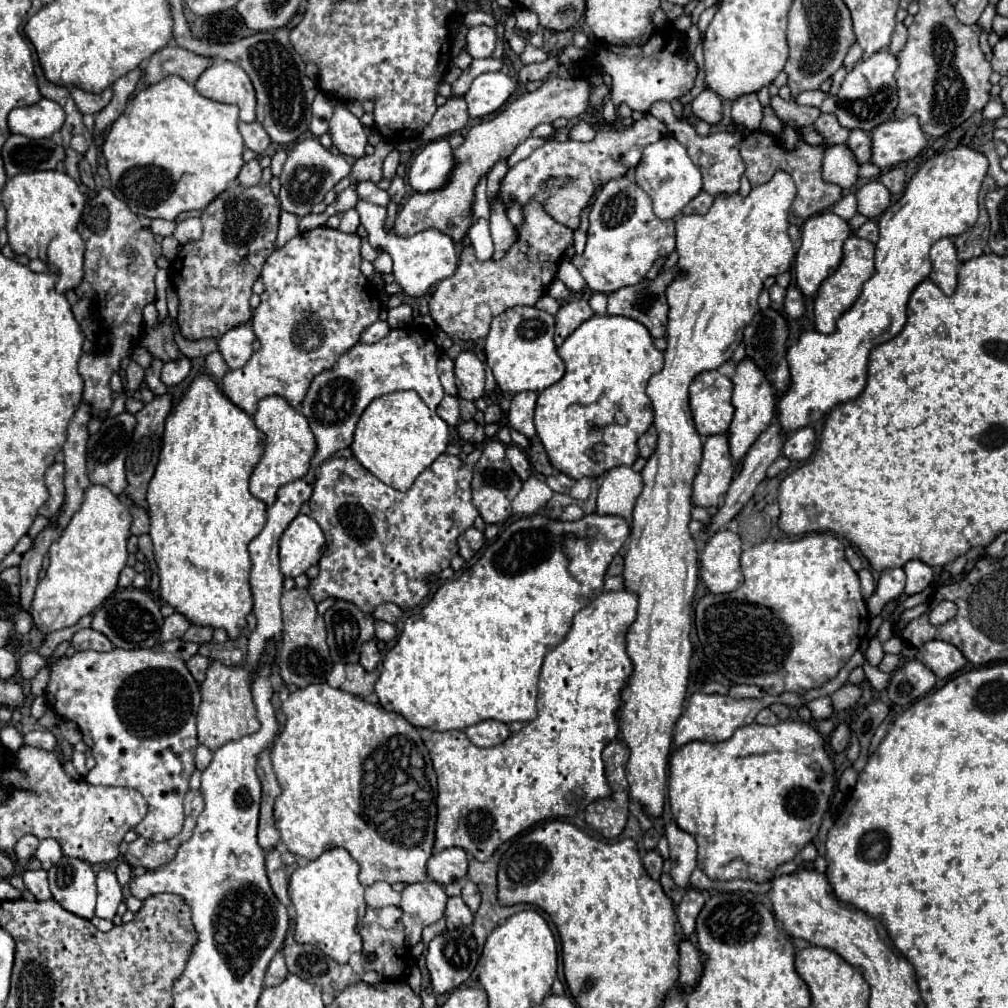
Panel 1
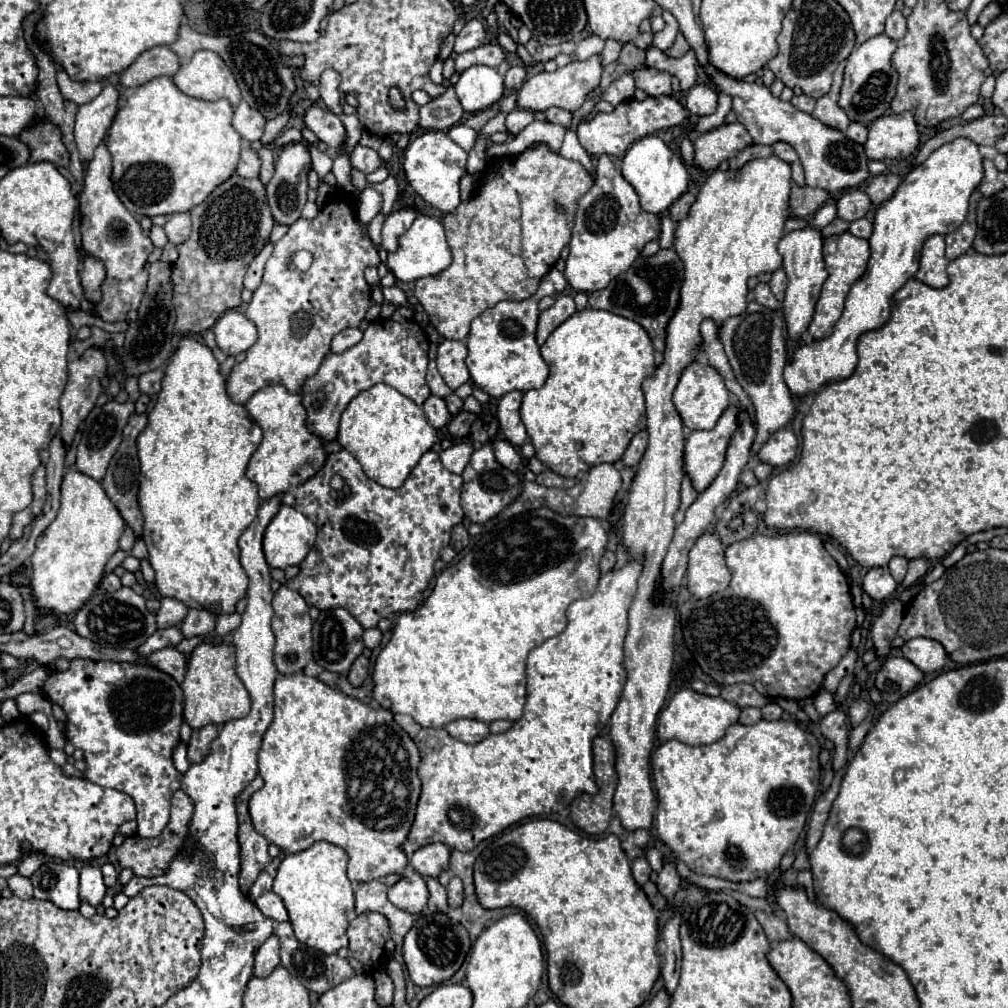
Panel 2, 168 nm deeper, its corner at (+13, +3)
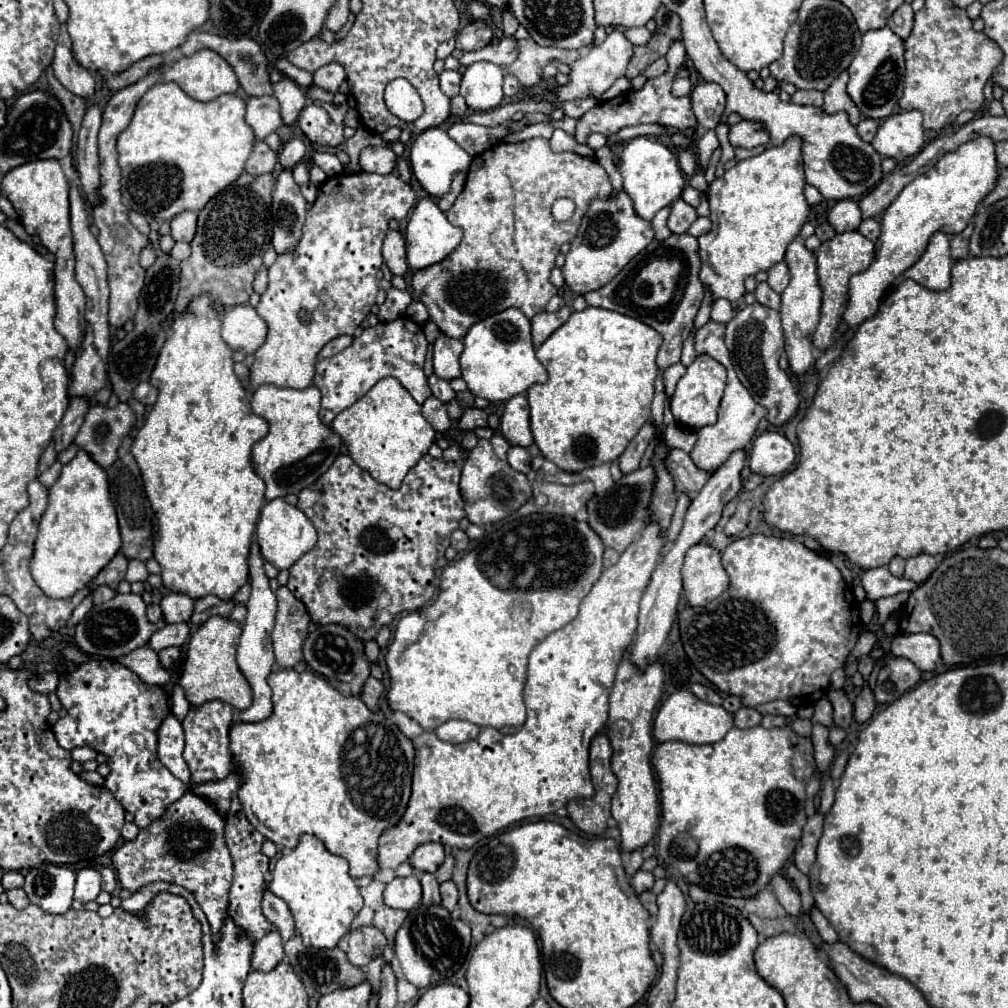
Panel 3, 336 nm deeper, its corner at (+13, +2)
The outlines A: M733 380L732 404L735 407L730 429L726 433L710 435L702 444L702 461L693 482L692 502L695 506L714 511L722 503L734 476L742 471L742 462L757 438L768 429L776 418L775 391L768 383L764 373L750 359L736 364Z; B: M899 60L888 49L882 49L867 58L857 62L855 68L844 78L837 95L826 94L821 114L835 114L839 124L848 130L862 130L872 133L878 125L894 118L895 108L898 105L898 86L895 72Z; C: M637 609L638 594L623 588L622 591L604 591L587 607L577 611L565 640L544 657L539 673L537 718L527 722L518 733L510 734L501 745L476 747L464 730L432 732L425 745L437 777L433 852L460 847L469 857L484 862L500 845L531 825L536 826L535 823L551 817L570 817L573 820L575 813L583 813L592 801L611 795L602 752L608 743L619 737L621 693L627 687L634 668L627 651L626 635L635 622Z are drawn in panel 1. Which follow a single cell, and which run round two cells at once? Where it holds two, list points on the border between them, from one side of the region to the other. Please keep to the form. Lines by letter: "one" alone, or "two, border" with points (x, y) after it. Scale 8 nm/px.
A: two, border (728, 432), (729, 452), (733, 459), (735, 474)
B: one
C: one

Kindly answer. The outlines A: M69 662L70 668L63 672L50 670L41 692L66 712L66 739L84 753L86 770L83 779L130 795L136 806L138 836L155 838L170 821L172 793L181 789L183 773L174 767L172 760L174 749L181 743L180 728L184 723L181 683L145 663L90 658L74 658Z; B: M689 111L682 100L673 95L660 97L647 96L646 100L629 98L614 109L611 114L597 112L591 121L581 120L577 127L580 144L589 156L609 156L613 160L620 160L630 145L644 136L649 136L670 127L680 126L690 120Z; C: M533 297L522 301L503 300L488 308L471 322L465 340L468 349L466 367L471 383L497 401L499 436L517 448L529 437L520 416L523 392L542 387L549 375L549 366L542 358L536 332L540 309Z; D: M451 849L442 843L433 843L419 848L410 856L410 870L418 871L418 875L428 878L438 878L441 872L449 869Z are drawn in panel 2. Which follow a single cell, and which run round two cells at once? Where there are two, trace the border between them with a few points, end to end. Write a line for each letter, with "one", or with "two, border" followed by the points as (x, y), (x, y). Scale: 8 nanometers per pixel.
A: one
B: one
C: two, border (522, 392), (518, 390), (507, 391), (497, 401)
D: one

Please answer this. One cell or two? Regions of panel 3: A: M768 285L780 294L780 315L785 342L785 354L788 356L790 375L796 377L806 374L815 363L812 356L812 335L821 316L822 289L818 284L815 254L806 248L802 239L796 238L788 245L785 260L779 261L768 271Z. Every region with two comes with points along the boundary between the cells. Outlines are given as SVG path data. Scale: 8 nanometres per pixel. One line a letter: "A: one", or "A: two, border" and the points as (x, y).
A: two, border (785, 259), (789, 278), (781, 294)

